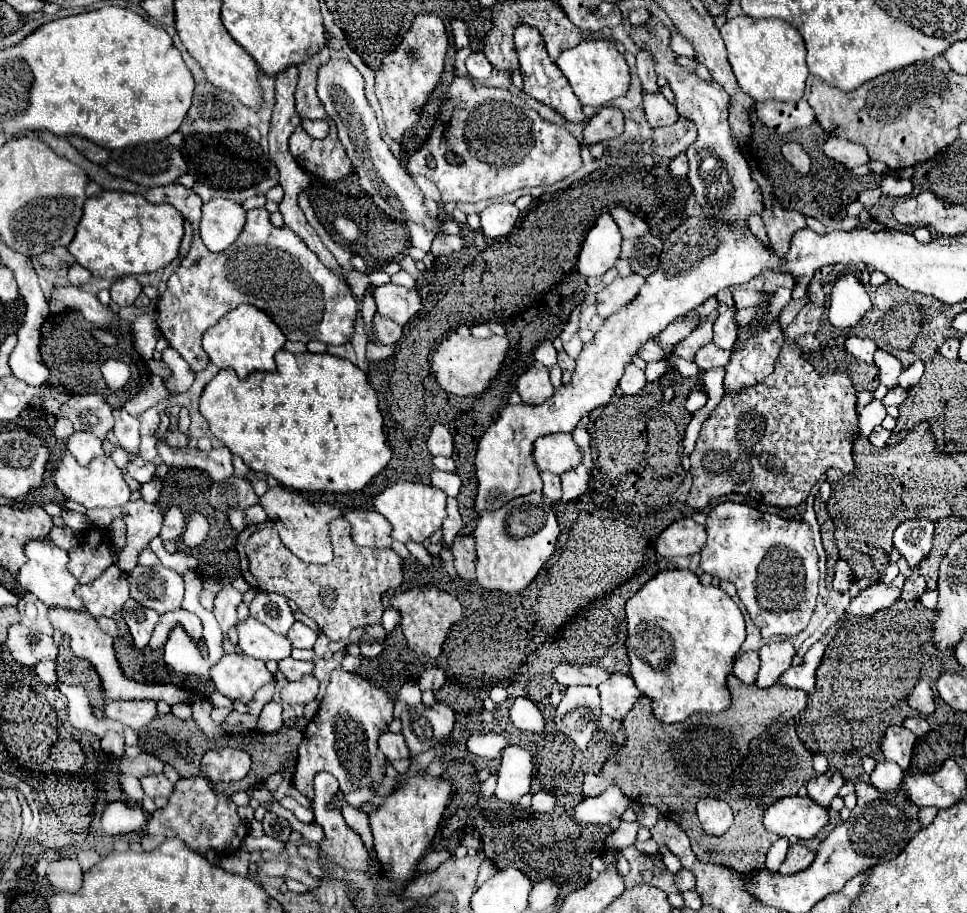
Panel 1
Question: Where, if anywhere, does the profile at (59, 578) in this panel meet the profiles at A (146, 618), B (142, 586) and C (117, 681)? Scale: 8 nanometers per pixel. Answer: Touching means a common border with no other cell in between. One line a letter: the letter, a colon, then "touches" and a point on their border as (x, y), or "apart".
A: apart
B: apart
C: touches (67, 608)

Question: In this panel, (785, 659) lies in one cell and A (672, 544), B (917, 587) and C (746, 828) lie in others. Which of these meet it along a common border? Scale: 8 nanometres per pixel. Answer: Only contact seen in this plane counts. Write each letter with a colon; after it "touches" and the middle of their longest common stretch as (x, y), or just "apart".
A: apart
B: apart
C: touches (764, 687)

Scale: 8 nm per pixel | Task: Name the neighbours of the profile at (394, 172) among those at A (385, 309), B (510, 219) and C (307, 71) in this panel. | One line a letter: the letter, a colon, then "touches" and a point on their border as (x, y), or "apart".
A: apart
B: apart
C: touches (316, 89)

